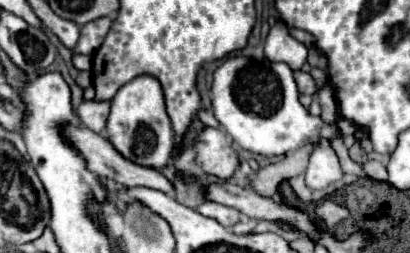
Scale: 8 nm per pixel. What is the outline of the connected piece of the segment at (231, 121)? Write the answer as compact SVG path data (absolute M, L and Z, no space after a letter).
M230 56L216 68L210 92L212 112L220 126L224 126L240 148L260 156L284 156L286 152L294 152L312 136L325 132L327 127L320 117L311 115L298 102L292 70L284 62Z

